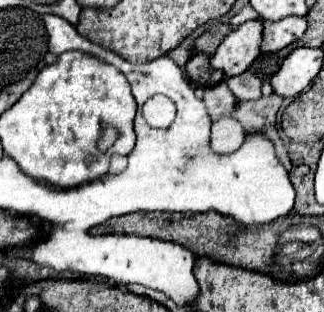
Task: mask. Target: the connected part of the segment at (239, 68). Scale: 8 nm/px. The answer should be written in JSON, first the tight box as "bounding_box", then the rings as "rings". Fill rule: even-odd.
{"bounding_box":[210,19,262,77],"rings":[[[252,19],[234,29],[216,49],[210,59],[214,69],[222,69],[226,77],[244,73],[260,55],[262,43],[262,19]]]}

